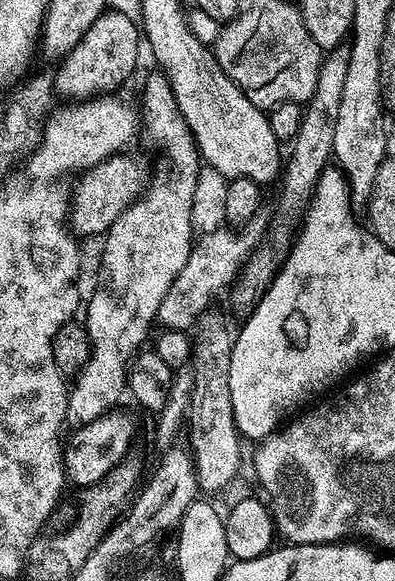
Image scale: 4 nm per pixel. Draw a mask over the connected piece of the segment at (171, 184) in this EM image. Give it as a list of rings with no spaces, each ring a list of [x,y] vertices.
[[[162,71],[155,73],[143,84],[143,104],[141,103],[141,132],[155,148],[163,151],[167,160],[159,160],[153,164],[153,175],[142,196],[109,226],[102,237],[103,257],[99,260],[99,281],[95,284],[95,293],[86,297],[85,327],[91,339],[91,356],[85,362],[83,371],[74,377],[67,394],[67,424],[78,426],[88,424],[101,418],[106,412],[120,407],[119,399],[127,388],[127,370],[136,352],[144,347],[143,339],[150,337],[151,323],[156,323],[161,298],[169,294],[169,286],[173,286],[173,278],[181,274],[181,266],[189,262],[189,254],[193,243],[191,236],[191,219],[195,216],[195,191],[199,188],[199,168],[201,157],[195,145],[195,136],[189,130],[185,118],[179,112],[177,98],[171,89],[171,83]]]

